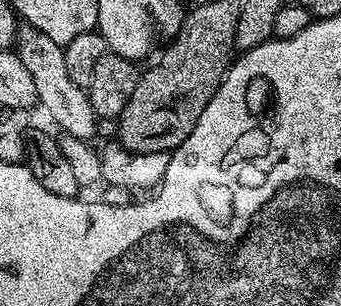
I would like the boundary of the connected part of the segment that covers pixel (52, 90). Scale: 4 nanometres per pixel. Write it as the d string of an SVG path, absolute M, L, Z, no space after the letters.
M24 24L17 29L16 53L22 64L33 77L37 103L71 138L91 141L96 132L98 119L89 103L87 91L70 80L67 75L65 52L63 47L50 39L45 33L38 32L34 27Z

